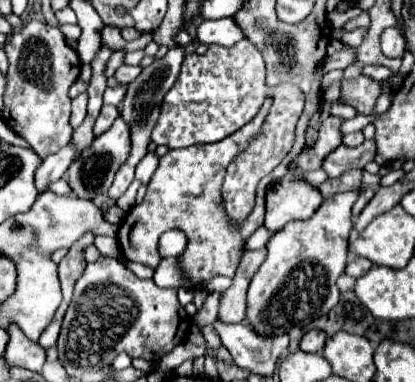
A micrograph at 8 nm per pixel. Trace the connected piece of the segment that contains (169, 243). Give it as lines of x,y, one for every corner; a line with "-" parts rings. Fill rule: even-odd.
167,231
165,235
161,235
159,241
159,253
163,257
177,257
183,255
187,247
187,237
183,231

